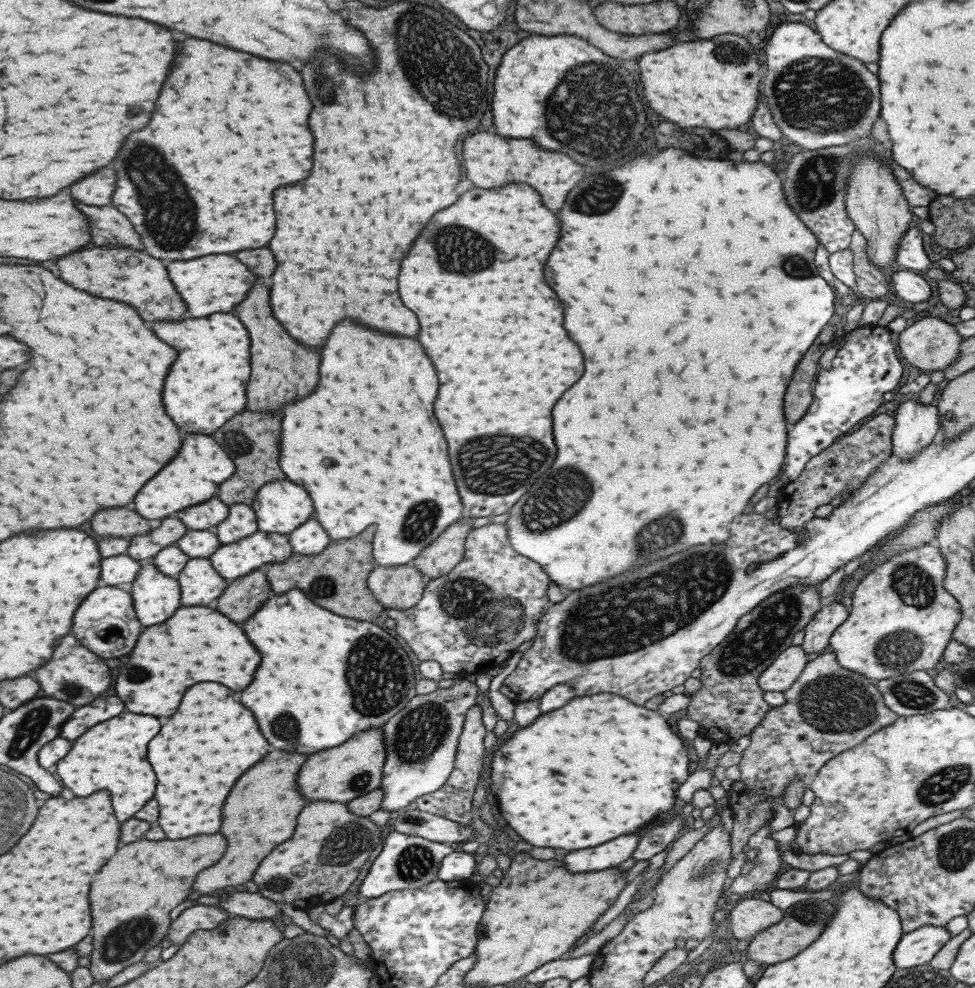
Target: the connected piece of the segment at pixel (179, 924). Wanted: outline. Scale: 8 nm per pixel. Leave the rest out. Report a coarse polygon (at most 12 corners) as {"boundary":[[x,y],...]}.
{"boundary":[[216,906],[186,908],[170,926],[174,944],[212,930],[230,914]]}

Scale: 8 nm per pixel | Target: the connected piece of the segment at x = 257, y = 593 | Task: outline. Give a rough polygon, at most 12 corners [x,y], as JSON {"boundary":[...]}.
{"boundary":[[262,569],[229,582],[214,608],[244,622],[270,598]]}

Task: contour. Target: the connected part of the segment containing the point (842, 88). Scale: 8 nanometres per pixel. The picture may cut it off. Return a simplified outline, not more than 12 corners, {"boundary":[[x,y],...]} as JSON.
{"boundary":[[806,24],[761,44],[761,94],[803,150],[861,143],[879,78]]}

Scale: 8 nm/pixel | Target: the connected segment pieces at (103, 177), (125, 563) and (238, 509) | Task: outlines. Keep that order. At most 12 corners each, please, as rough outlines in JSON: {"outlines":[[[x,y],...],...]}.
{"outlines":[[[102,168],[70,188],[86,206],[108,206],[116,190],[114,170]],[[127,554],[102,560],[98,586],[128,588],[141,561]],[[248,504],[229,506],[226,520],[213,531],[232,544],[259,531]]]}

